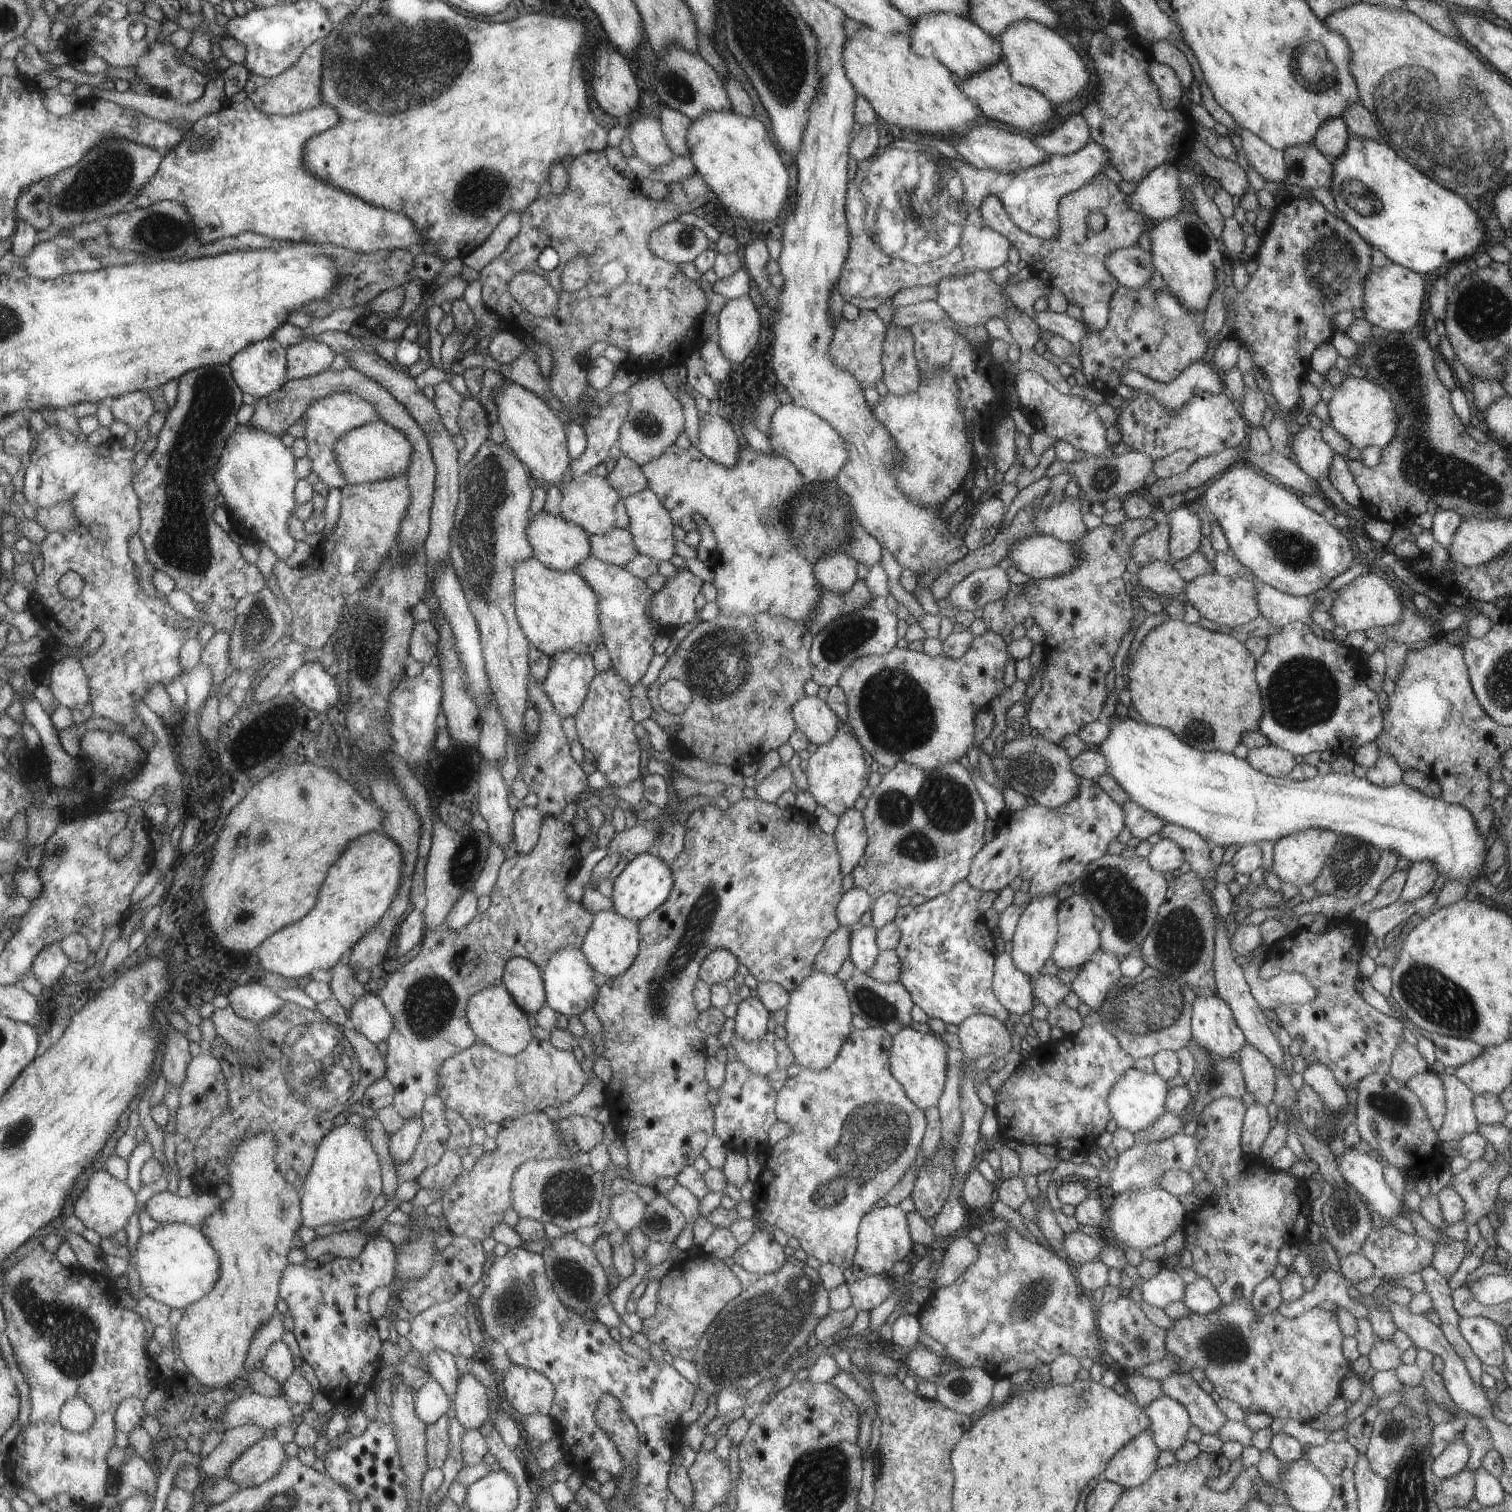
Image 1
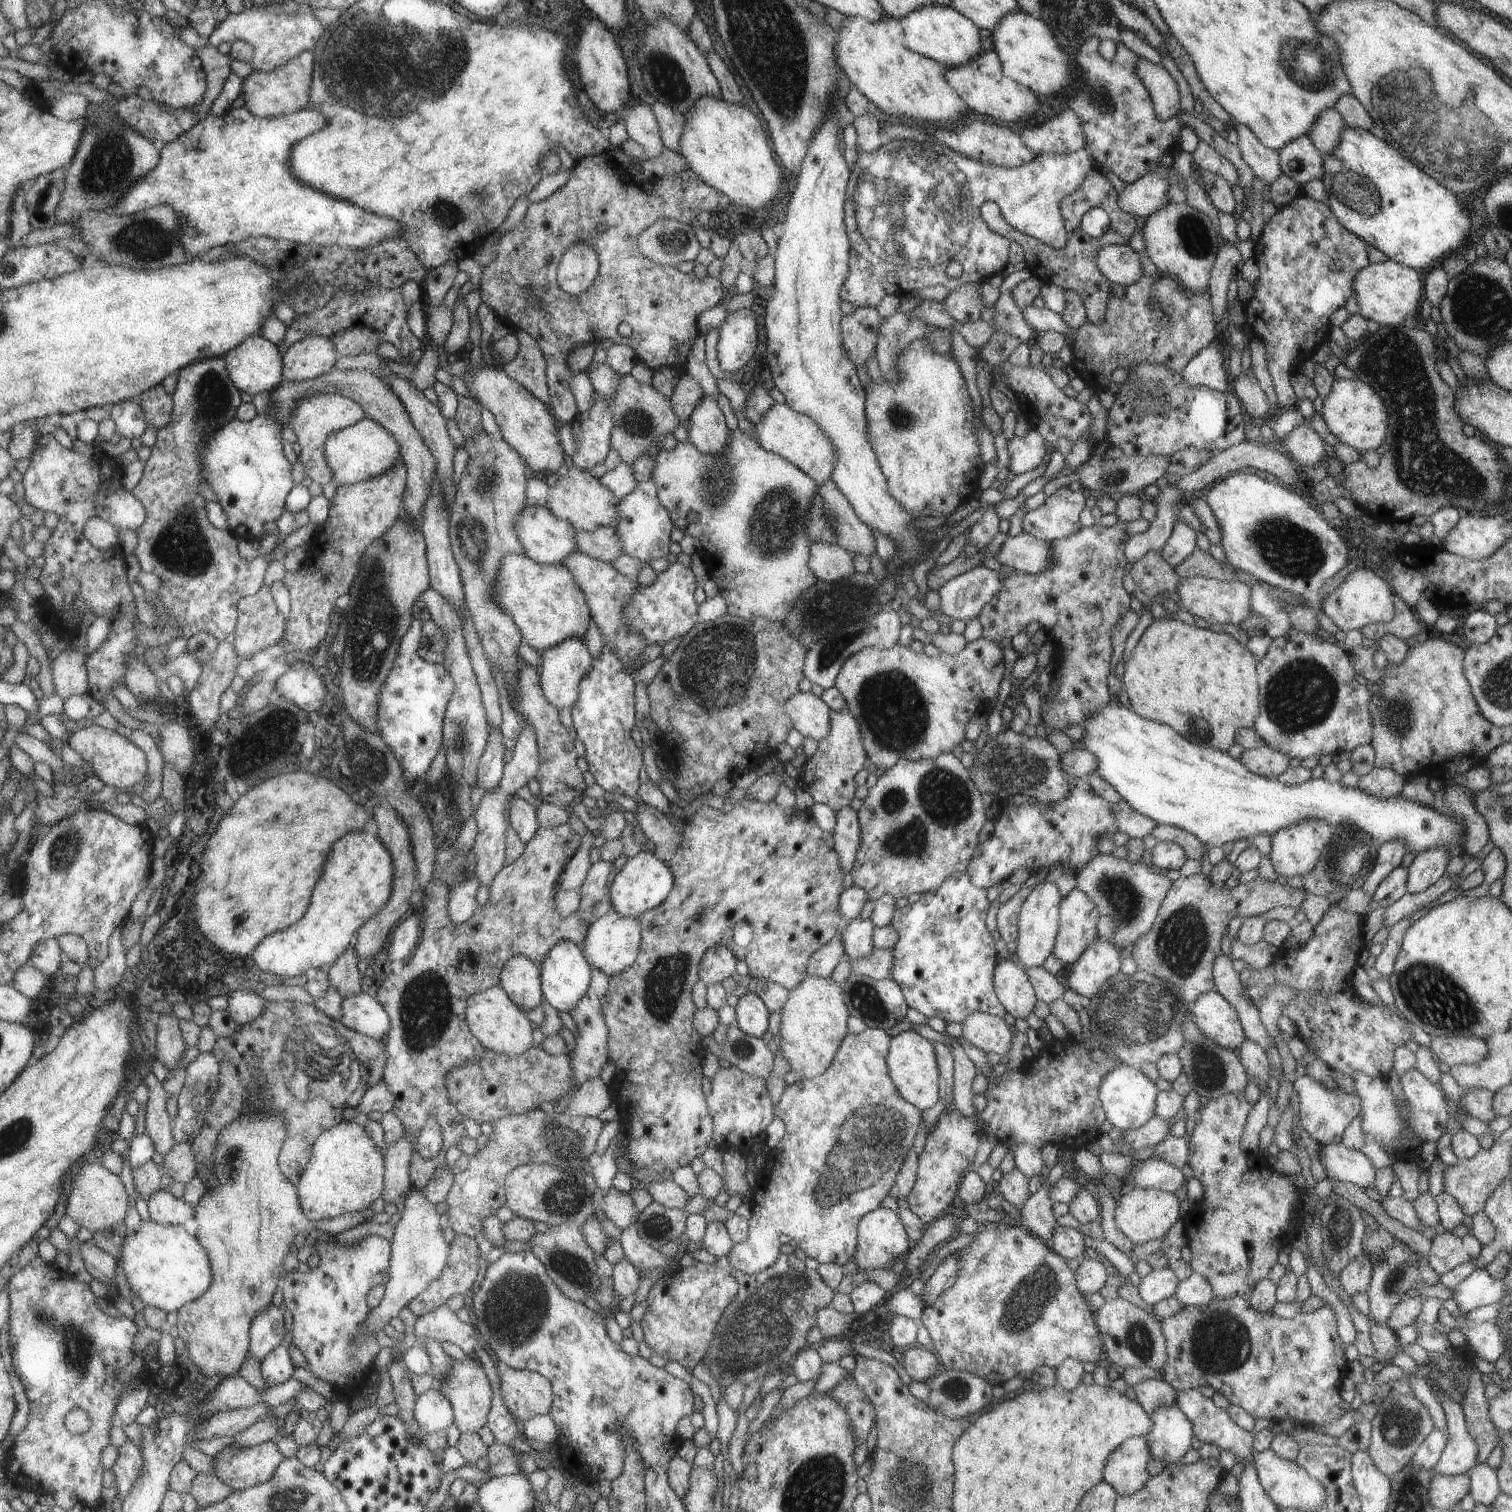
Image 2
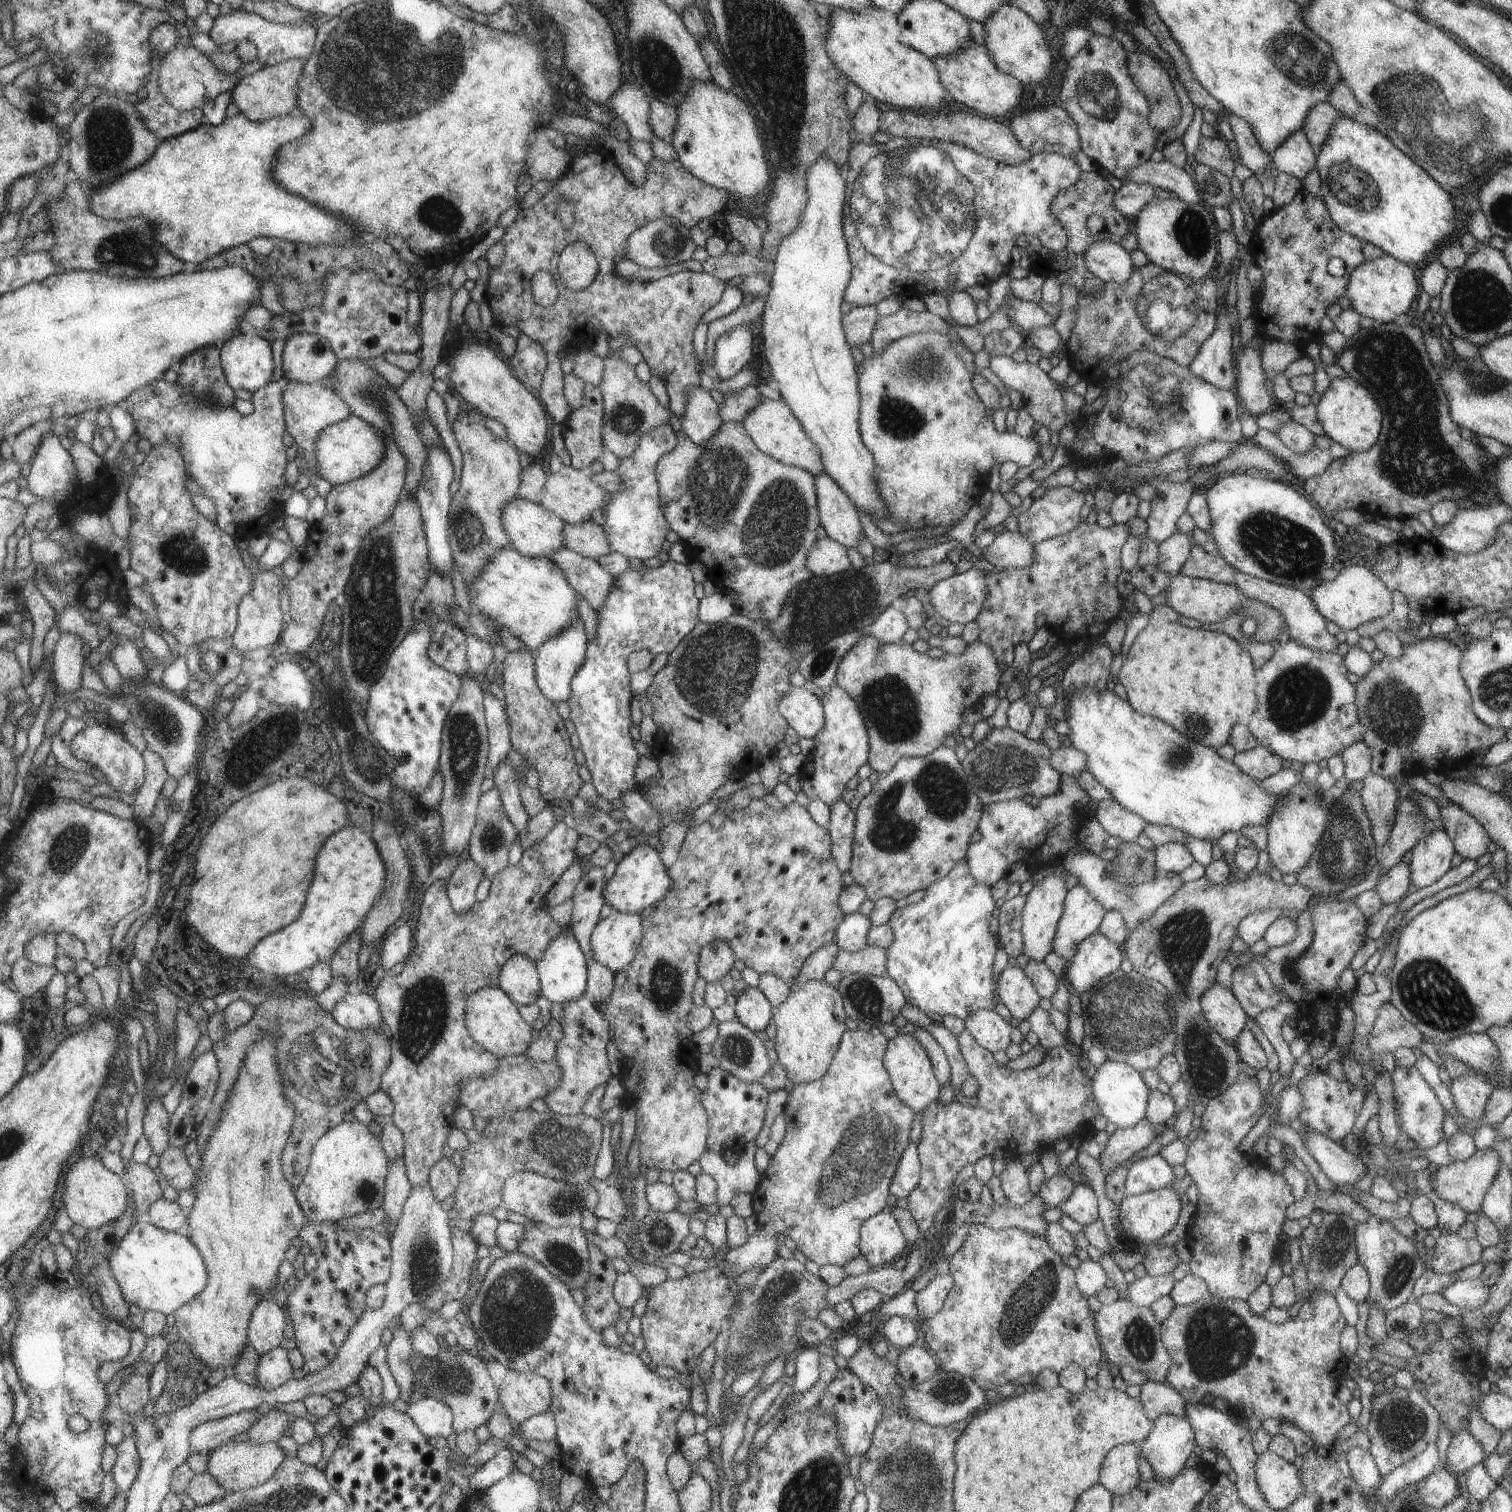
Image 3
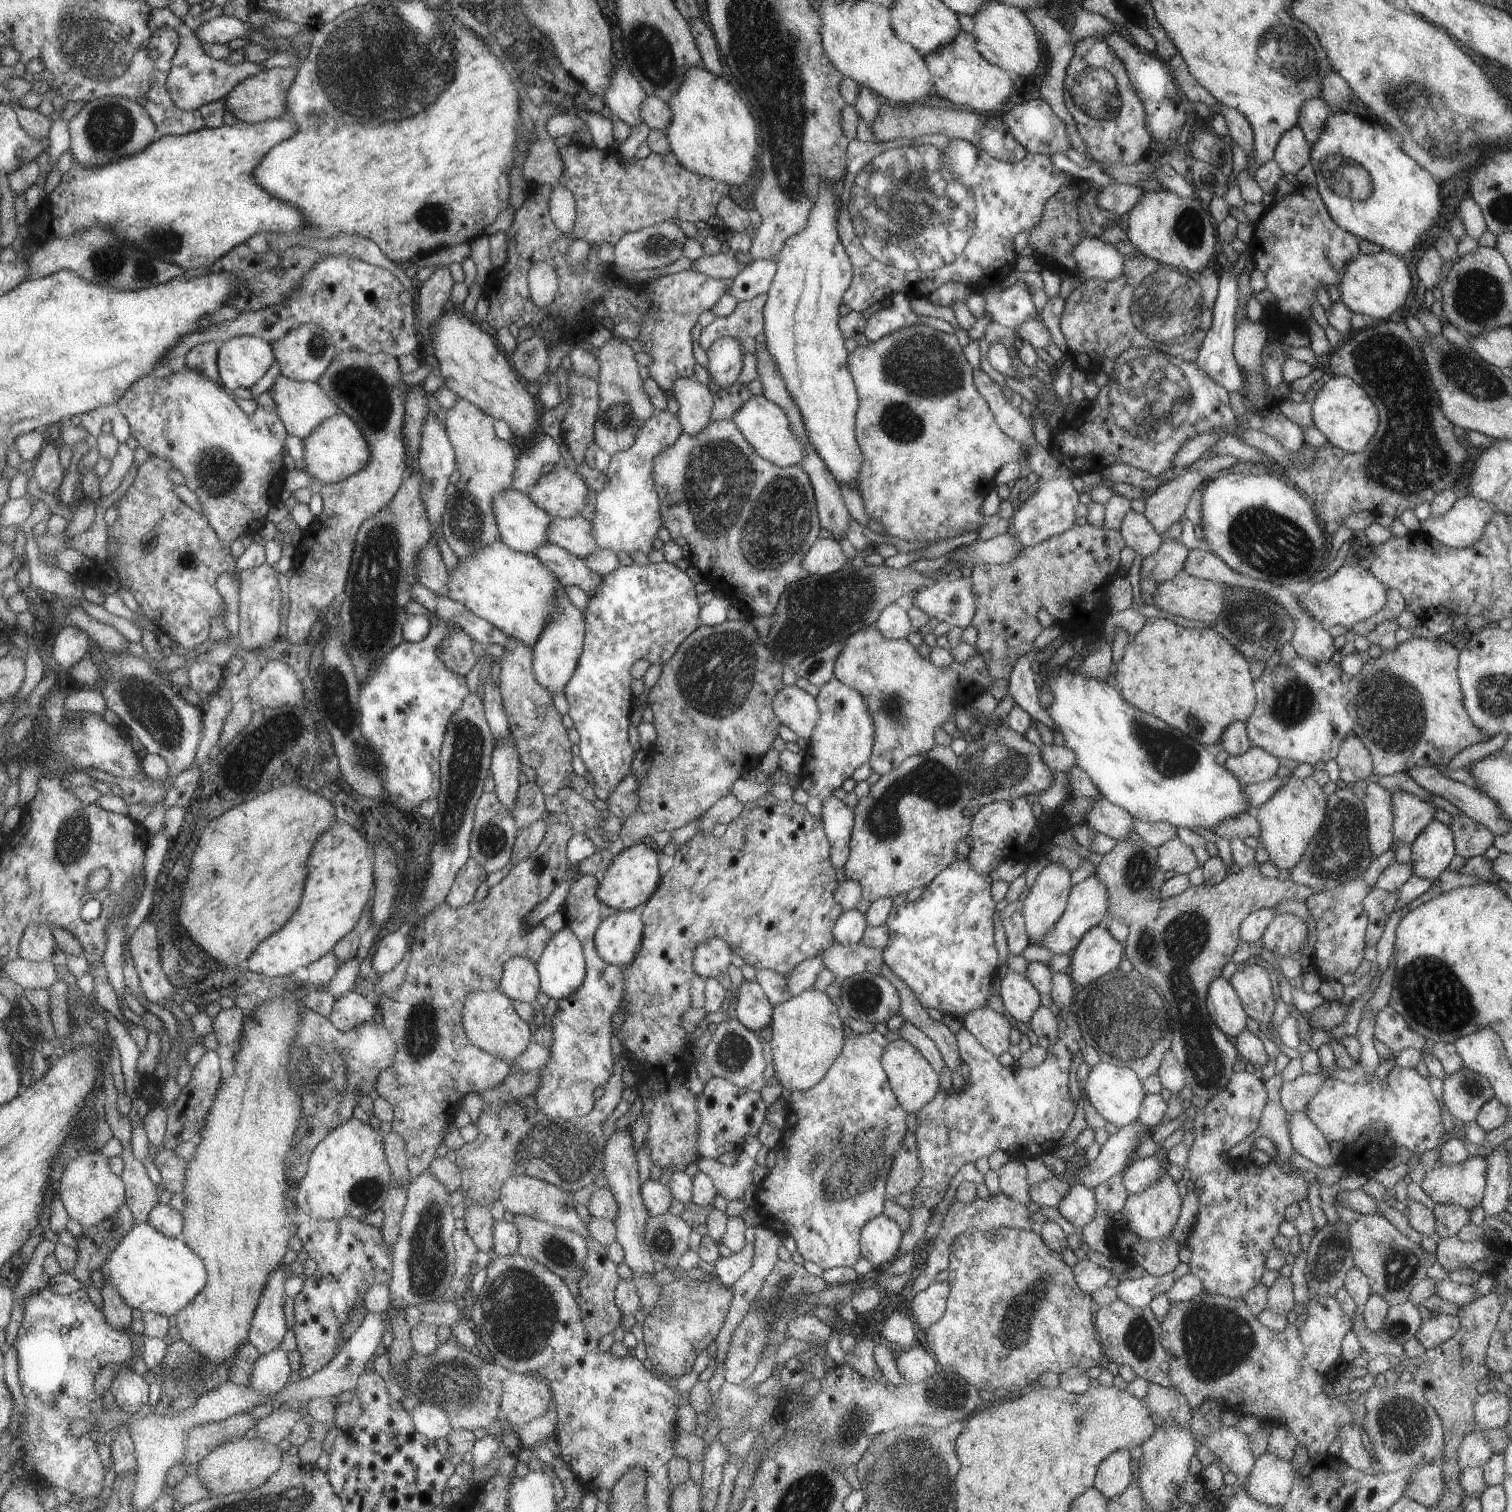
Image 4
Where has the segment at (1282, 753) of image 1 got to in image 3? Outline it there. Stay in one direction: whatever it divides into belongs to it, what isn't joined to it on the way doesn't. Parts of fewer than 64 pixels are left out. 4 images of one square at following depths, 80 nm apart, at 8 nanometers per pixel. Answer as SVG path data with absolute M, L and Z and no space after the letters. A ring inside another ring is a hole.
M1257 744L1249 750L1235 753L1231 762L1247 776L1260 781L1281 770L1282 761L1276 754Z

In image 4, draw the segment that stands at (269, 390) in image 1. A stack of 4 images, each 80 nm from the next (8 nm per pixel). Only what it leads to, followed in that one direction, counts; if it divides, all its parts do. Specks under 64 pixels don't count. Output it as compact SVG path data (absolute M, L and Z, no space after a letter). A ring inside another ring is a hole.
M241 335L224 342L218 352L222 384L231 392L237 388L253 388L276 361L269 341Z

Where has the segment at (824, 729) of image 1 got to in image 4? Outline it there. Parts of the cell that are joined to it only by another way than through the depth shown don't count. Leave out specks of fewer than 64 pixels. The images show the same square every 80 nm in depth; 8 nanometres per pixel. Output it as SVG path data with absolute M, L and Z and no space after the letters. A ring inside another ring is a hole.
M789 685L773 695L771 705L781 724L799 739L808 740L820 715L813 697L803 689Z

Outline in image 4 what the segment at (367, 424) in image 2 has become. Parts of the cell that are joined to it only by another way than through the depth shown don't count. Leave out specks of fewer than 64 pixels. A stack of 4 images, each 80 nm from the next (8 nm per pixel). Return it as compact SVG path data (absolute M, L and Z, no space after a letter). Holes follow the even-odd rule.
M343 412L324 420L303 440L306 472L323 483L338 483L369 464L371 449L360 426Z

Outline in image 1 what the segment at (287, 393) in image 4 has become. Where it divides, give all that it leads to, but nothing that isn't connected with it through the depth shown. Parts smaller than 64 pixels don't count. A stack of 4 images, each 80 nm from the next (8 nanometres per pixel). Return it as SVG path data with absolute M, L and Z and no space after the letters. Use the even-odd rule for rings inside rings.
M337 392L330 396L313 402L305 416L302 418L306 423L304 440L308 445L308 458L312 461L312 470L317 473L320 481L329 488L336 488L339 491L346 489L351 482L345 476L345 470L341 468L341 460L337 458L337 440L341 436L348 435L355 428L361 428L365 424L381 420L381 412L377 412L377 406L369 400L363 400L361 396L351 392Z

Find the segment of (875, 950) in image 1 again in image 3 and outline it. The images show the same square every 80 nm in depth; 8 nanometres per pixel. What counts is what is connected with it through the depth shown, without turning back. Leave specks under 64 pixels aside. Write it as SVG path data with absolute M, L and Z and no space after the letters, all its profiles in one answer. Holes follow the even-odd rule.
M859 912L848 914L835 930L835 943L843 950L858 951L867 945L866 934L871 925L868 917Z

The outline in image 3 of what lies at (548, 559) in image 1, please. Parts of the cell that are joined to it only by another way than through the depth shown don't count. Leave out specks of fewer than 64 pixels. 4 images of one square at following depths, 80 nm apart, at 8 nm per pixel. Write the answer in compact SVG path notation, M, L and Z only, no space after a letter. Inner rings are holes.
M520 496L504 506L504 525L512 540L512 546L521 554L532 557L547 557L553 551L565 547L564 520L541 503Z

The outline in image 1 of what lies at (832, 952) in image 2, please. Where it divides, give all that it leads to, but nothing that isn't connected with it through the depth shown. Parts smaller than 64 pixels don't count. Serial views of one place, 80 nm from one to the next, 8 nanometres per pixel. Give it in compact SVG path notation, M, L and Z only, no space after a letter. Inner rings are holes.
M839 925L839 927L824 941L824 947L816 956L814 968L816 972L835 974L843 964L843 960L849 959L851 952L852 926Z

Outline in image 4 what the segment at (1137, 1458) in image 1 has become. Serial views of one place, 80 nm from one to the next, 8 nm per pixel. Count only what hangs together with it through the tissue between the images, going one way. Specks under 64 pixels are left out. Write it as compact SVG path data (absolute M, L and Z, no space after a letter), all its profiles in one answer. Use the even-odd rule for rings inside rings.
M1129 1450L1113 1451L1097 1467L1093 1487L1107 1498L1120 1495L1128 1487L1128 1484L1135 1480L1131 1473L1131 1466L1129 1466L1131 1460Z

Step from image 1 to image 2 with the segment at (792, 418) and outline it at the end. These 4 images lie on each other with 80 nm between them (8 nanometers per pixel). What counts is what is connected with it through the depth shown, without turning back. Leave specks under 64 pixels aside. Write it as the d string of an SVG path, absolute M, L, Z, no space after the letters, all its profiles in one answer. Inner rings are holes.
M774 403L760 418L761 422L753 426L753 436L755 436L754 440L758 442L761 448L781 456L793 466L800 468L817 485L830 478L830 472L835 464L834 446L812 418L795 412L785 403Z

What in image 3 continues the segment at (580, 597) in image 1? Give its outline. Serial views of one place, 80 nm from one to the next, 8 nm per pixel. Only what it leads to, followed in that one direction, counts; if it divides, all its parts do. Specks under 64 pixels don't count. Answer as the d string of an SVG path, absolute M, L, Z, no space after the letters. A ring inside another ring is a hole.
M511 545L495 552L480 578L467 588L475 611L496 621L533 651L580 618L575 593L561 567L551 559L521 554Z

